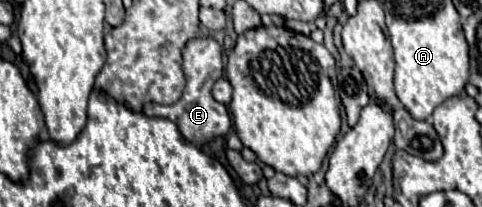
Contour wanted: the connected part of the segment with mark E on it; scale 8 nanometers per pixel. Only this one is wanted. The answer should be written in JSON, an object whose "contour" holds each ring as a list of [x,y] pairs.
{"contour":[[[195,37],[189,39],[183,49],[183,75],[185,75],[185,91],[181,99],[173,105],[157,105],[157,103],[145,103],[143,113],[149,117],[163,117],[173,121],[181,135],[191,141],[193,145],[203,145],[205,141],[225,135],[232,126],[232,120],[226,105],[215,101],[211,97],[211,87],[217,79],[223,75],[223,57],[221,47],[213,37]]]}

